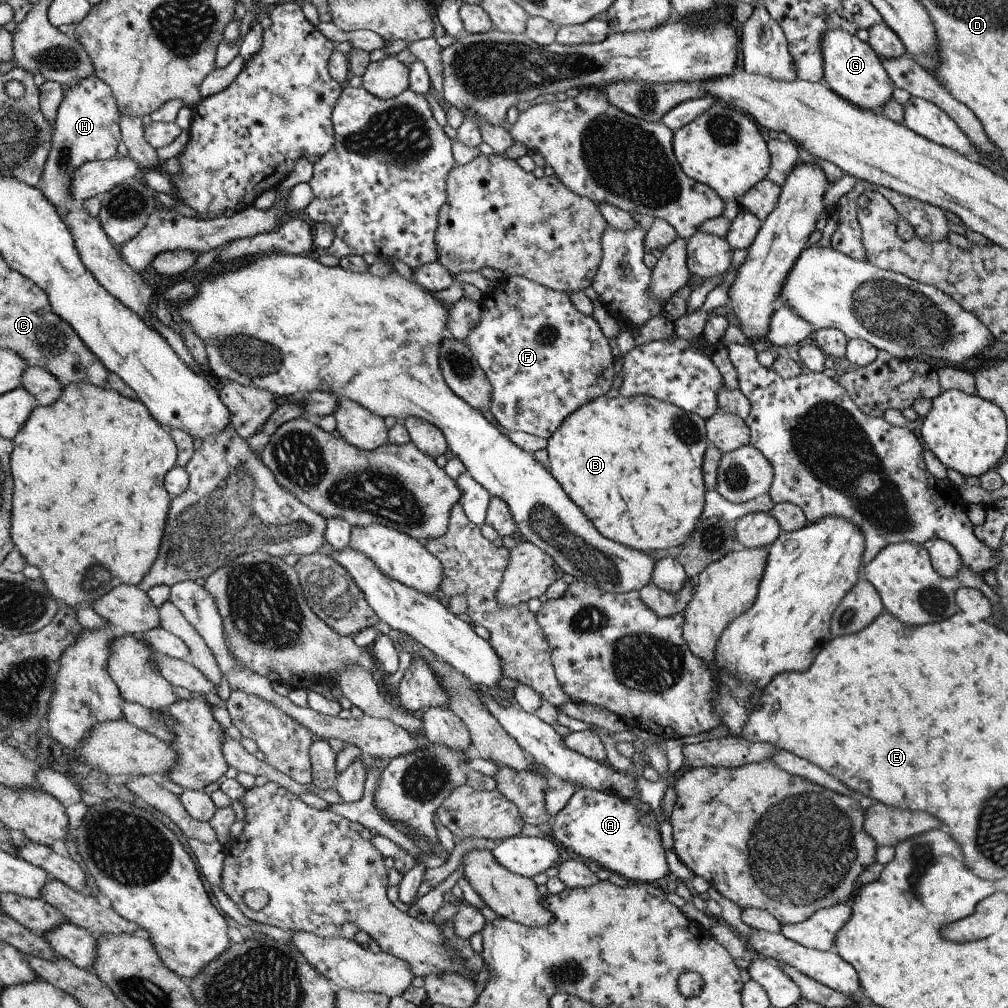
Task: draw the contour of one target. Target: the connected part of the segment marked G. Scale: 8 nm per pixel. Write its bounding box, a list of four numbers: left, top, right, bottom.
[822,29,894,112]

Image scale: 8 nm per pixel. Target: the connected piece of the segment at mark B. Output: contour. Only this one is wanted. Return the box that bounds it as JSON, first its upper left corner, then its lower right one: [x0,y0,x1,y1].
[546,395,709,552]

